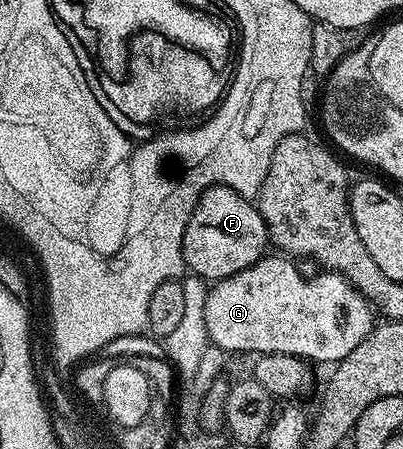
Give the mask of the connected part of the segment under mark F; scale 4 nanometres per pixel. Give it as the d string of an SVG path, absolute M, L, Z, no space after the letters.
M210 187L202 196L188 221L188 229L184 231L182 255L186 258L186 266L193 274L207 281L227 279L263 258L268 251L266 222L257 206L245 199L231 187Z

